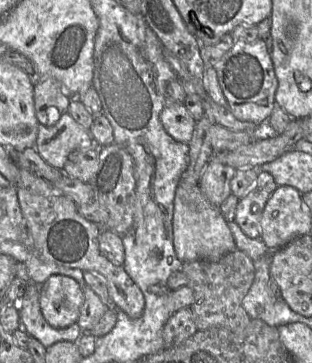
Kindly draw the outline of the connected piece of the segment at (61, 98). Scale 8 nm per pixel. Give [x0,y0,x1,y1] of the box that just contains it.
[34,78,76,126]

